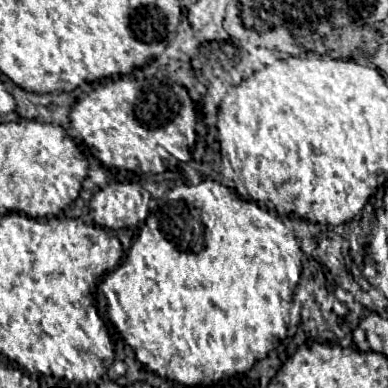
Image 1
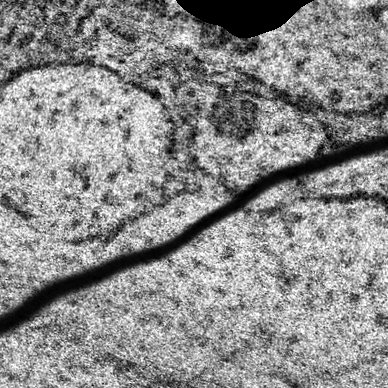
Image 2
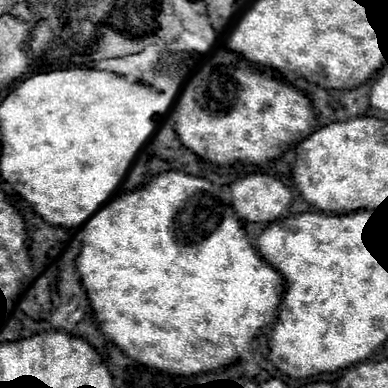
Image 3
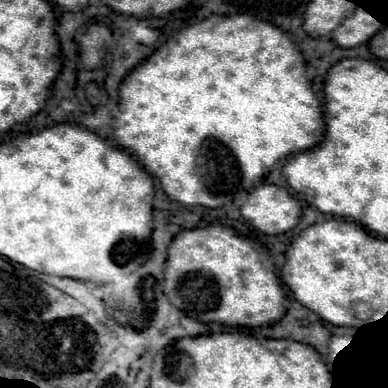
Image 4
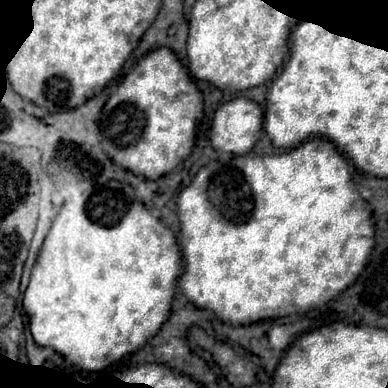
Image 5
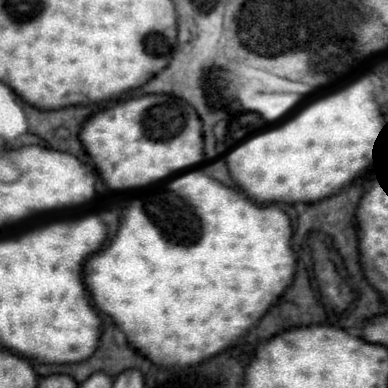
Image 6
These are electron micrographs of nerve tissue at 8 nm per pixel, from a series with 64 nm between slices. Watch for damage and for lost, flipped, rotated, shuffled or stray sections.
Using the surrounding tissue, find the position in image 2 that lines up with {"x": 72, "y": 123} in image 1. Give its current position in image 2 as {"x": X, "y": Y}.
{"x": 322, "y": 142}

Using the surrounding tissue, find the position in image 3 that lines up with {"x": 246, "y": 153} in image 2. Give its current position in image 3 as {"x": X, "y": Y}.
{"x": 227, "y": 126}

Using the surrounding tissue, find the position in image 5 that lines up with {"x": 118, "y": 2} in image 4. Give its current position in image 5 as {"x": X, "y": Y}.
{"x": 282, "y": 380}

